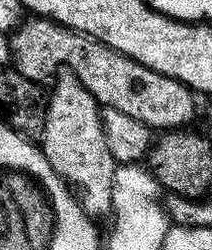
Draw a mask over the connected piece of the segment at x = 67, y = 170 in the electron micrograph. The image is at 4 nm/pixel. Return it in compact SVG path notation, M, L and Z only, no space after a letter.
M63 71L54 78L47 97L47 114L45 115L45 127L41 134L41 148L45 159L49 159L49 167L57 171L63 180L71 186L77 194L79 206L87 212L88 217L100 219L112 212L111 200L113 199L113 179L117 162L109 149L109 143L105 143L105 131L103 130L103 114L101 106L83 84L75 78L70 71Z

